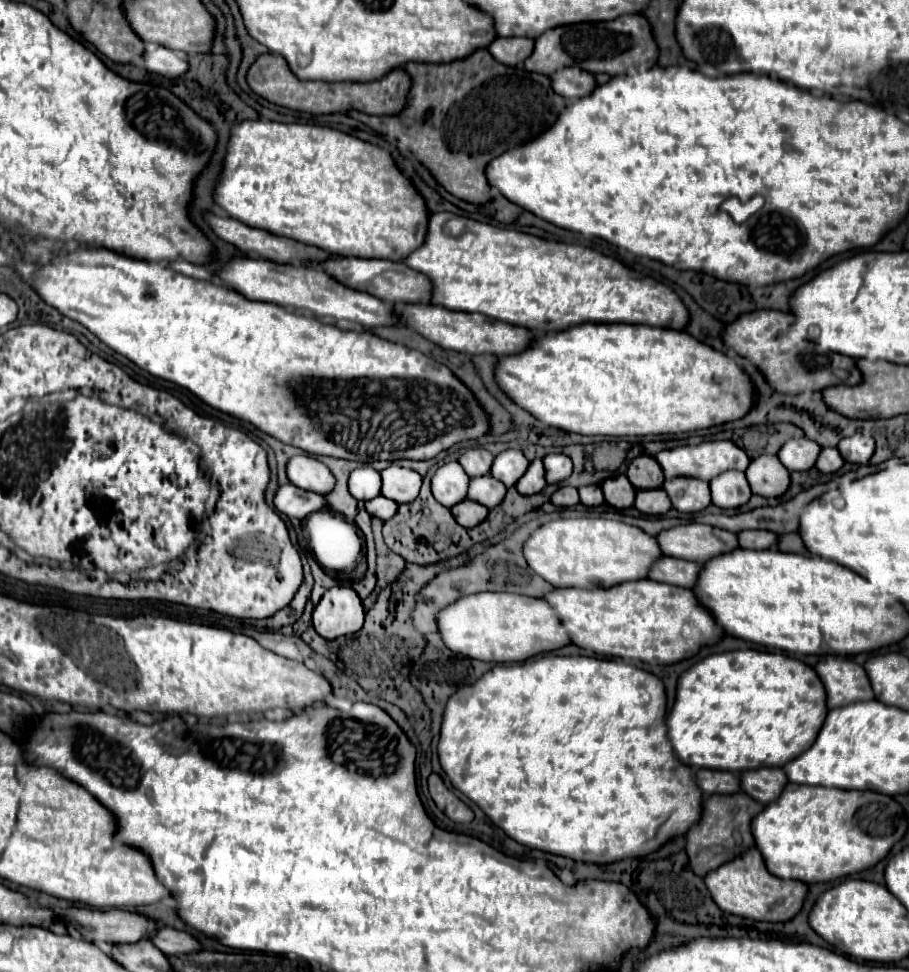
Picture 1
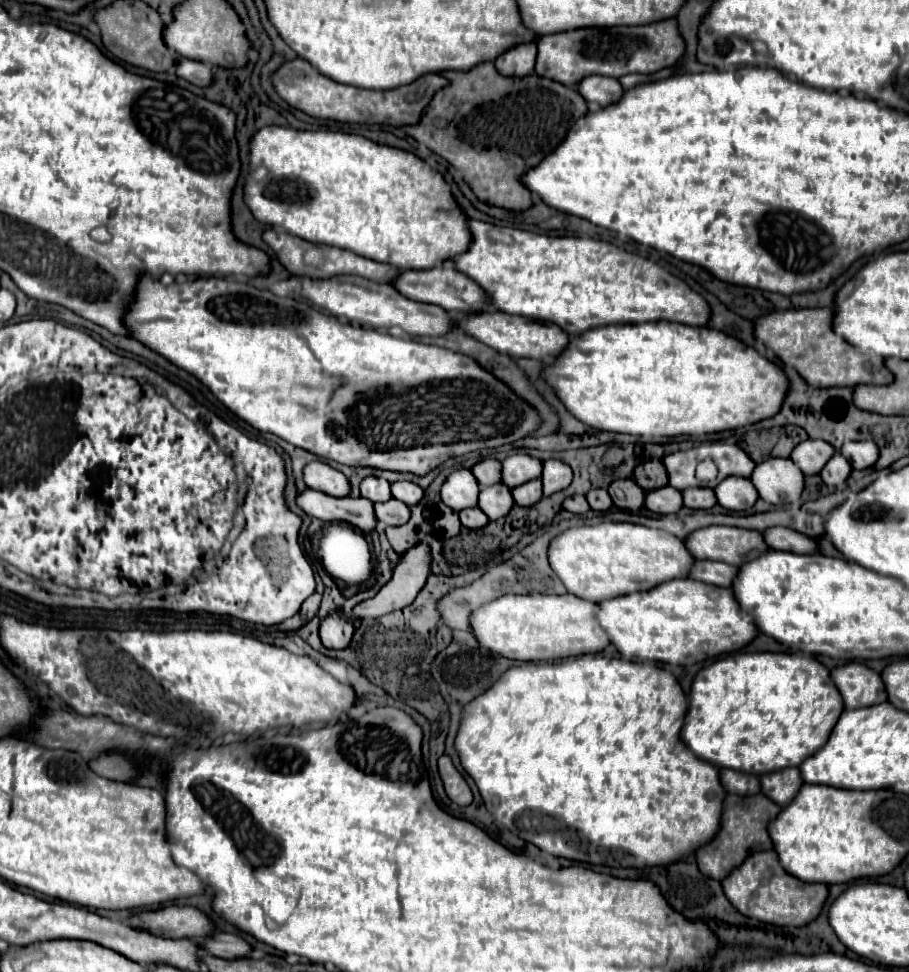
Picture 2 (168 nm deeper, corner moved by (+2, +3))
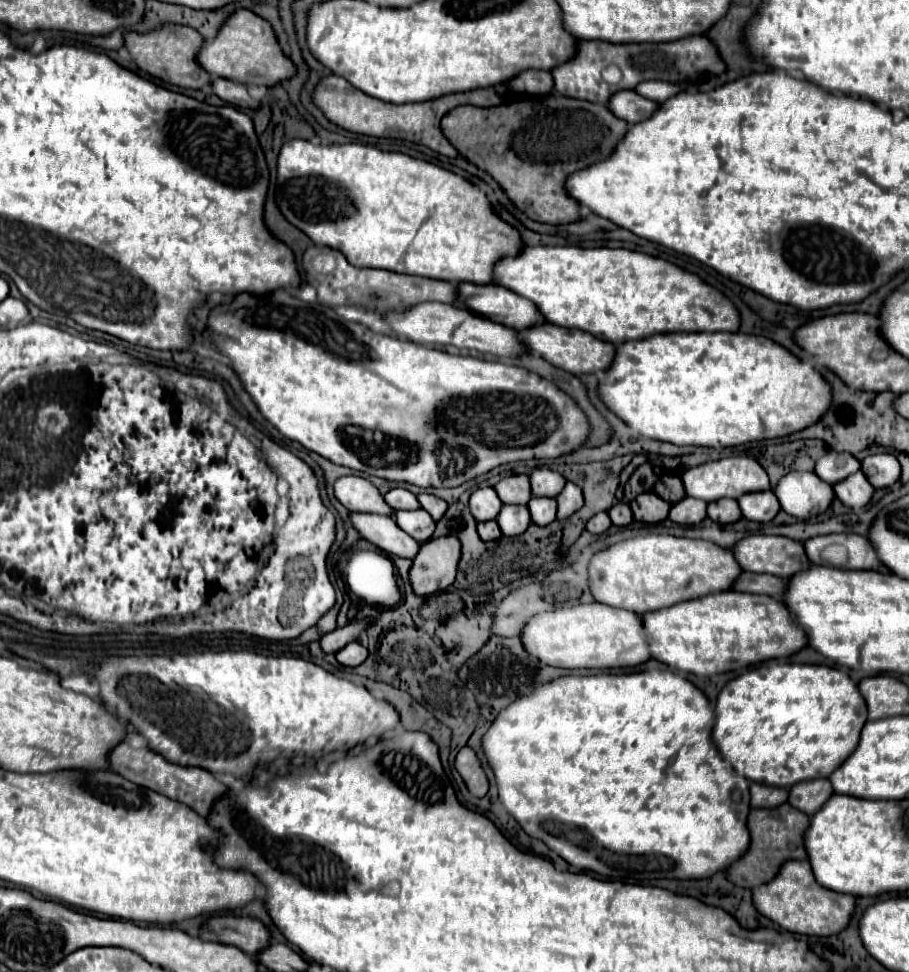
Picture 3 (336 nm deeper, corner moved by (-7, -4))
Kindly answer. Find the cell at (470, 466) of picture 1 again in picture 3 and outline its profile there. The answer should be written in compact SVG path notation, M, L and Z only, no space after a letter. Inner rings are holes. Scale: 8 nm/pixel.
M511 475L495 485L499 499L505 505L527 505L531 499L531 485L527 475Z

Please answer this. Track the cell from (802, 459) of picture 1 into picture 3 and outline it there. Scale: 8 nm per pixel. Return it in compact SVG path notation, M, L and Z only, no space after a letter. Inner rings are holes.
M829 451L827 455L823 455L815 465L815 473L829 485L843 481L845 477L857 473L859 469L861 469L861 463L851 453L835 453L835 451Z

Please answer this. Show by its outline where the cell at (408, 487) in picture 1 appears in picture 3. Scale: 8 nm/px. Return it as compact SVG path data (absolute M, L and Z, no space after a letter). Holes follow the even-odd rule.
M421 493L421 495L419 495L419 503L421 503L421 507L423 507L435 521L439 521L439 519L445 515L445 509L449 507L443 499L439 499L439 497L435 497L435 495L427 495L427 493Z

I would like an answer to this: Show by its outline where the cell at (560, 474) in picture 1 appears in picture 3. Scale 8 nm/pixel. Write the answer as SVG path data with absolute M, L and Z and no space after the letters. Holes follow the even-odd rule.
M567 483L565 489L561 491L561 495L557 497L559 503L559 511L557 511L557 519L567 519L573 513L577 513L583 505L583 493L575 483Z

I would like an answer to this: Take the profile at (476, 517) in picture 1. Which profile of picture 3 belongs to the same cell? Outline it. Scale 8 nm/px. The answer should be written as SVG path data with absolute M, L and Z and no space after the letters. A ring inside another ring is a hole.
M485 521L485 523L479 523L477 525L477 531L479 531L479 537L483 541L495 541L495 539L501 539L501 529L497 525L497 521Z

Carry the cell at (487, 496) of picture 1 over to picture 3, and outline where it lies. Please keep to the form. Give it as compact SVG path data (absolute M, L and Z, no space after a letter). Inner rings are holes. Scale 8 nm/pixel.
M505 505L497 517L497 523L507 537L515 537L527 531L531 525L531 515L525 505Z

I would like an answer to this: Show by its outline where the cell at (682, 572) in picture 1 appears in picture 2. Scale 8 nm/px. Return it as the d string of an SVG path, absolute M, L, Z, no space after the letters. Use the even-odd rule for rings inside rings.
M696 560L688 574L688 578L692 580L700 580L722 588L728 588L734 576L736 576L736 566L730 566L726 562L712 562L712 560Z

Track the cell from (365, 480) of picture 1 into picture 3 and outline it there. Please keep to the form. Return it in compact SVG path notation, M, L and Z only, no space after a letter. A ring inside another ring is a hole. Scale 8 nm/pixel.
M391 489L387 495L385 495L385 501L393 507L393 509L419 509L419 501L417 501L417 495L411 493L409 489Z

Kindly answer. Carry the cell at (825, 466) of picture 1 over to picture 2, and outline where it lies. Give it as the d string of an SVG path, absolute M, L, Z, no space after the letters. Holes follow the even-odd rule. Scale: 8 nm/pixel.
M836 452L836 454L830 458L830 462L826 462L826 466L824 466L824 470L820 472L820 476L822 476L822 480L824 480L828 486L840 488L840 486L844 486L850 470L852 470L850 462L848 462L840 452Z

